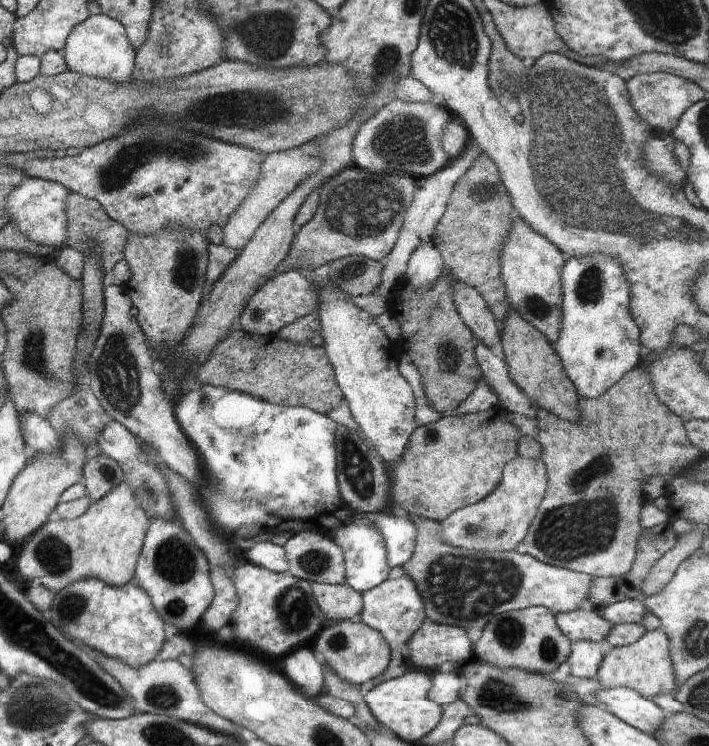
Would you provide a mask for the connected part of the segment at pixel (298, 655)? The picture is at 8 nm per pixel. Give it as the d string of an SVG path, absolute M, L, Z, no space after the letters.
M300 646L284 660L284 672L305 696L315 698L324 691L324 664L309 646Z

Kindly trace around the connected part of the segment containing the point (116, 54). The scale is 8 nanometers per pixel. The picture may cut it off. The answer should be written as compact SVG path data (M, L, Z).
M105 14L88 16L84 22L74 26L64 50L68 70L120 84L132 79L136 60L135 48L130 44L124 25Z

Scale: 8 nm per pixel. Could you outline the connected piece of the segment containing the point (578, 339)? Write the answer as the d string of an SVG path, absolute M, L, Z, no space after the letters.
M602 252L568 258L560 270L560 282L560 334L558 340L551 342L551 345L579 396L598 398L626 372L641 364L641 332L630 314L630 284L622 262Z

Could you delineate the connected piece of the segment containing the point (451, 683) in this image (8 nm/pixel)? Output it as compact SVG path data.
M444 662L440 665L440 672L432 678L432 688L428 698L446 707L450 702L459 698L465 679L462 677L461 668L464 664Z

